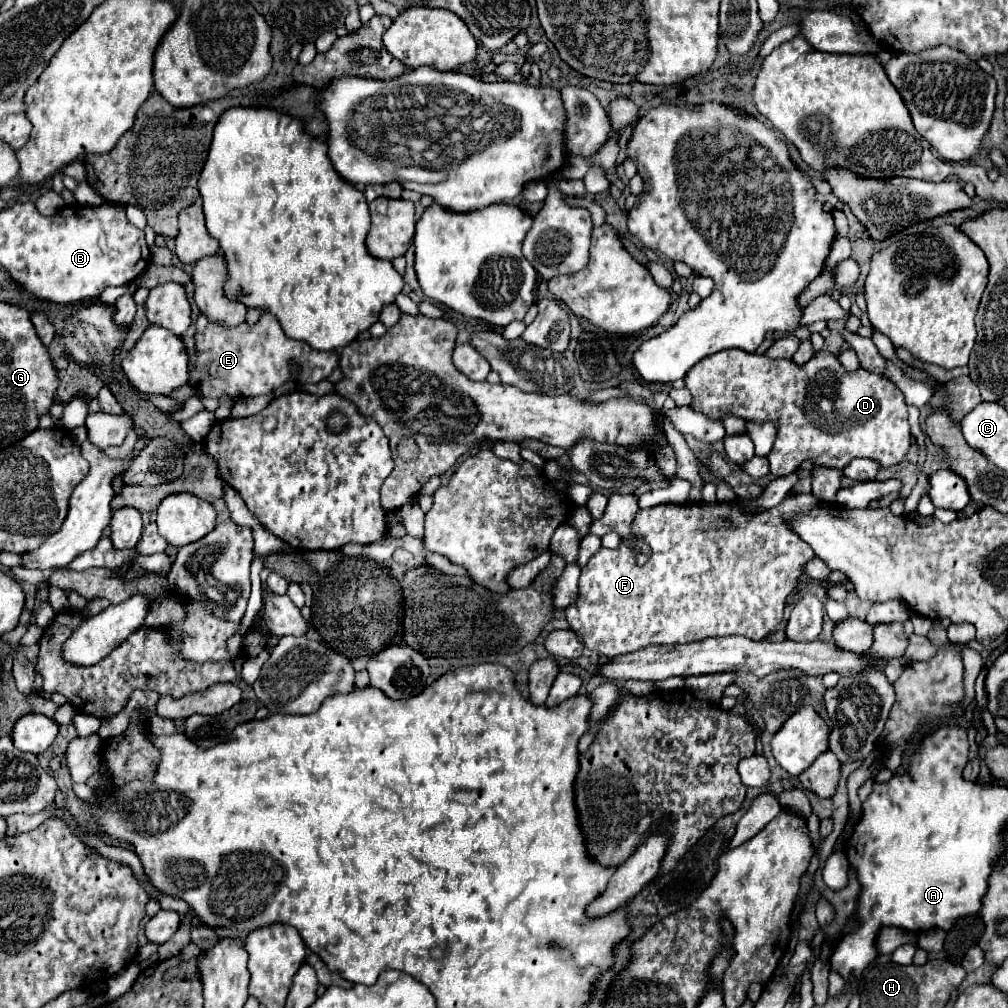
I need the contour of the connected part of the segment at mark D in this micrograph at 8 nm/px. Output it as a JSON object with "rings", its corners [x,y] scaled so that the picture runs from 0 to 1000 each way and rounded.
{"rings":[[[718,346],[714,350],[708,350],[706,354],[700,354],[698,358],[690,360],[683,372],[679,374],[681,378],[681,384],[685,386],[687,394],[688,394],[688,400],[687,400],[687,406],[688,408],[694,408],[694,410],[700,410],[702,414],[708,414],[708,416],[716,416],[718,410],[724,410],[724,412],[732,412],[740,418],[770,418],[772,420],[772,432],[770,432],[770,438],[768,438],[768,443],[766,447],[762,449],[762,457],[764,457],[764,467],[772,473],[778,473],[778,471],[784,471],[788,469],[796,457],[804,455],[806,459],[812,459],[812,461],[819,461],[819,463],[827,463],[827,465],[835,465],[837,461],[841,461],[845,455],[849,453],[859,453],[859,455],[867,455],[873,459],[873,463],[885,463],[889,459],[893,459],[897,455],[897,451],[901,449],[901,443],[903,443],[903,438],[905,438],[905,432],[903,432],[903,420],[901,420],[901,404],[897,400],[897,392],[895,388],[885,380],[881,378],[879,374],[875,372],[869,372],[869,370],[863,370],[859,366],[849,366],[847,370],[841,370],[833,358],[829,356],[829,352],[825,350],[817,350],[813,348],[812,352],[808,352],[800,362],[792,364],[790,360],[782,358],[782,356],[762,356],[758,352],[750,352],[750,350],[738,350],[736,346]]]}

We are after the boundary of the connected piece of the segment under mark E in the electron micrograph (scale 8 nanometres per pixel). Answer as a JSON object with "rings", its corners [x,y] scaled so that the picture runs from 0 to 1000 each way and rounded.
{"rings":[[[260,313],[252,324],[244,320],[224,328],[222,324],[208,320],[204,328],[194,330],[196,360],[188,364],[188,382],[198,384],[202,394],[228,392],[234,396],[270,390],[290,374],[290,360],[296,362],[296,380],[315,380],[323,376],[335,364],[335,352],[331,348],[312,348],[302,338],[286,336],[270,313]]]}

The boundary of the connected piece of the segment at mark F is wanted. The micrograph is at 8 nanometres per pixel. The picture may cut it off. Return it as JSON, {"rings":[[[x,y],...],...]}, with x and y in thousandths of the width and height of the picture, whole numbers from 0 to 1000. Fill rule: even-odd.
{"rings":[[[782,491],[774,501],[758,509],[738,509],[732,499],[710,501],[651,501],[637,505],[629,519],[629,533],[647,543],[647,551],[639,561],[631,561],[625,537],[613,545],[595,545],[575,570],[575,594],[562,604],[565,622],[575,630],[579,640],[601,652],[611,652],[639,644],[643,640],[687,638],[702,632],[736,630],[756,636],[766,628],[778,608],[780,592],[792,580],[796,563],[808,553],[808,547],[788,527],[780,515],[790,509],[802,509],[808,491]]]}

